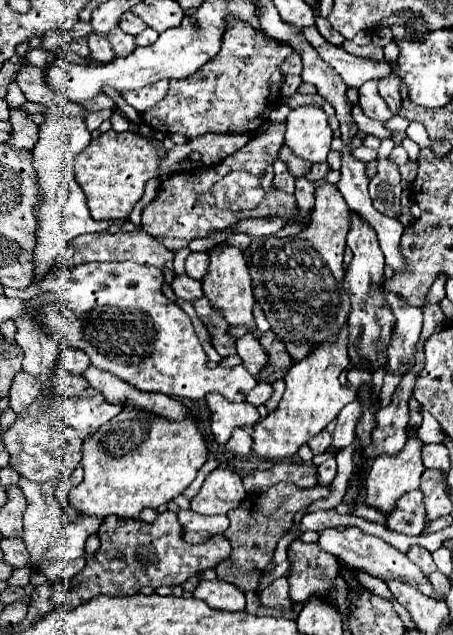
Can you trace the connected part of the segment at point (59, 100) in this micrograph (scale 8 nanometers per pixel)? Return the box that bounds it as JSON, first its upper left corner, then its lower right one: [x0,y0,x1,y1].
[16,64,126,280]

